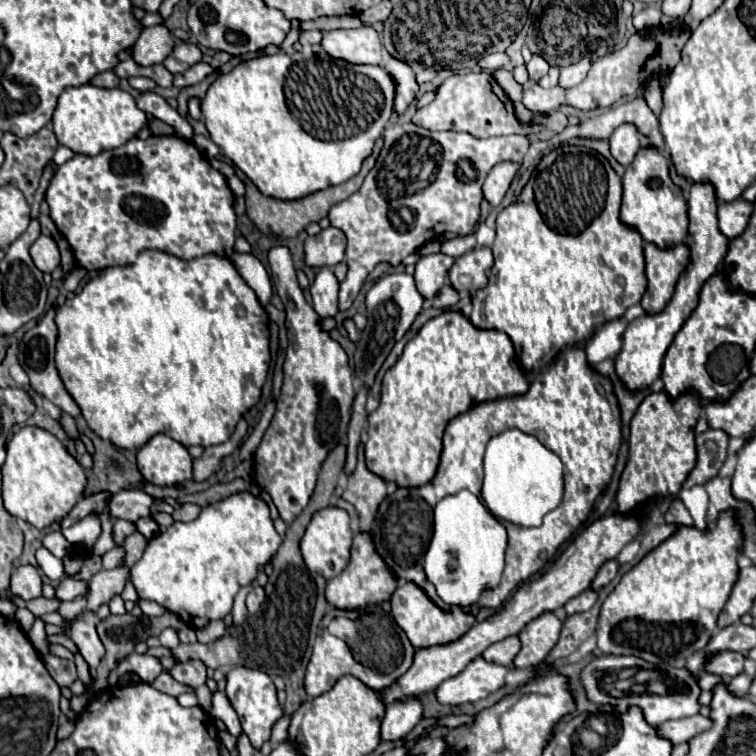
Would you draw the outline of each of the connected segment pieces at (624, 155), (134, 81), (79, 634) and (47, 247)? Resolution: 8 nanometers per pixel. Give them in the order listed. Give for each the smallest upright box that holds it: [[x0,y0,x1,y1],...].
[[610,124,640,166],[128,78,156,92],[68,620,104,666],[30,234,60,272]]

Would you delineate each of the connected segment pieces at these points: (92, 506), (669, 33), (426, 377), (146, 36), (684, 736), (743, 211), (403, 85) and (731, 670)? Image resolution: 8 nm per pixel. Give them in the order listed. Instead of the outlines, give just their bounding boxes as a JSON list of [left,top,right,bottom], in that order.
[[60,492,108,528],[524,28,690,110],[364,312,528,488],[134,26,174,66],[656,714,708,746],[718,198,752,240],[384,58,418,112],[706,652,746,678]]

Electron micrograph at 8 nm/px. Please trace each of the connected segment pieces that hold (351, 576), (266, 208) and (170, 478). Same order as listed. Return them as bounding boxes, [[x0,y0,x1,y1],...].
[[326,532,398,610],[236,138,382,238],[136,434,192,486]]

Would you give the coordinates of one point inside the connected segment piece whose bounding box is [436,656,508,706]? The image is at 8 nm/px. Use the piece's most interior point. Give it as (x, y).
(481, 678)

